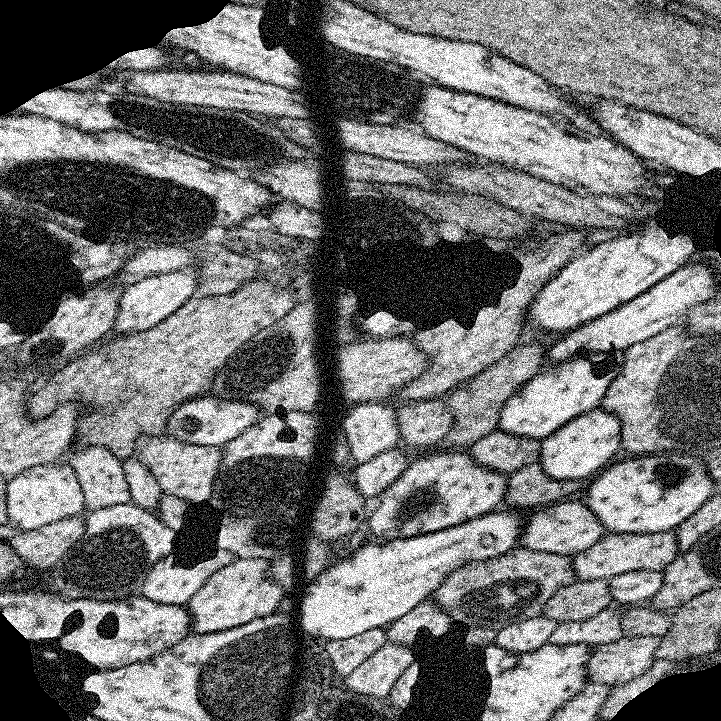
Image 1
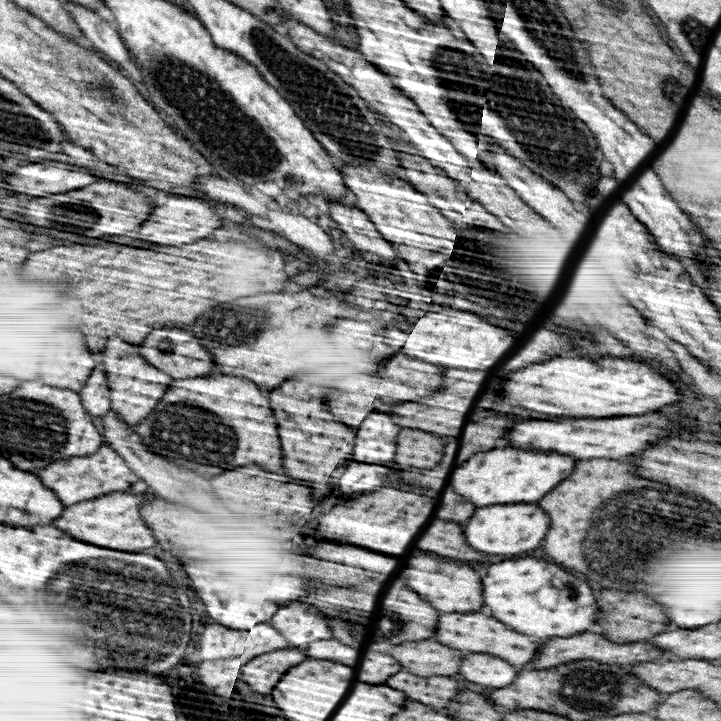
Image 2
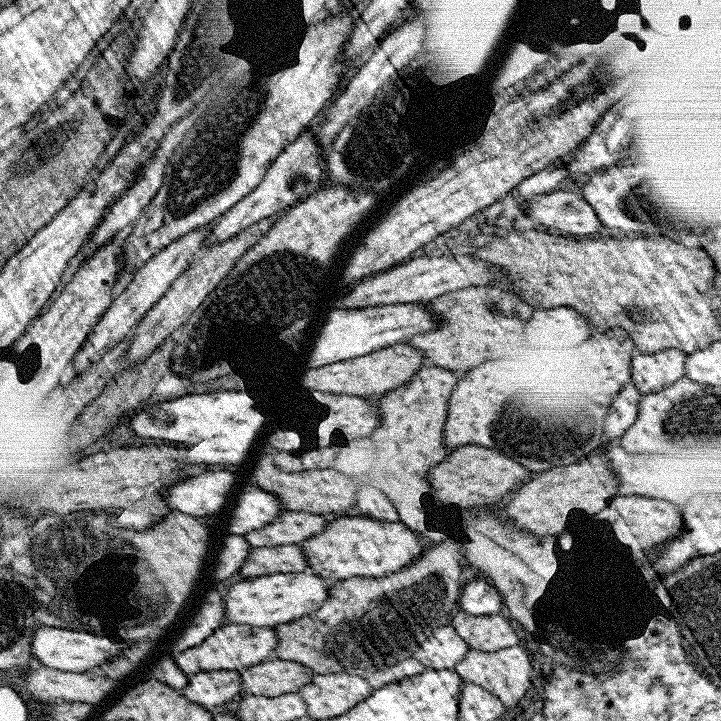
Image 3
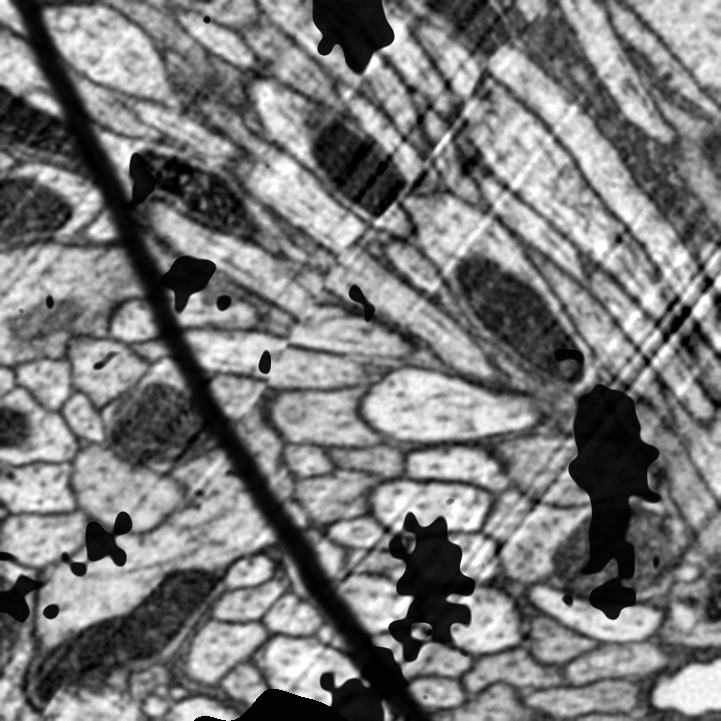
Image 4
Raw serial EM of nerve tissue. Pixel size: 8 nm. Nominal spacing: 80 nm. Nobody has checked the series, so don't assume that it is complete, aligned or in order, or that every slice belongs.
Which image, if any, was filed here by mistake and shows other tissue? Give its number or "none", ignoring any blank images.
none

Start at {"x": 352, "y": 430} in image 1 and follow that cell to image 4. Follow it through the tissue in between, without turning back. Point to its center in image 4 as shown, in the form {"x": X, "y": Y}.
{"x": 306, "y": 461}

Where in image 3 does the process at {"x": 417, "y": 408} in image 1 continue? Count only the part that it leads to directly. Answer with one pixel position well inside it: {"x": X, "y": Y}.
{"x": 319, "y": 459}

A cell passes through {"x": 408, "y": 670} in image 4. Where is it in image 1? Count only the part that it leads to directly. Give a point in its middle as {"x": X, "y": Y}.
{"x": 609, "y": 557}

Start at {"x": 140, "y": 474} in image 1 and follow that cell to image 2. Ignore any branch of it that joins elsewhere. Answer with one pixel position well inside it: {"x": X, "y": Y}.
{"x": 95, "y": 395}

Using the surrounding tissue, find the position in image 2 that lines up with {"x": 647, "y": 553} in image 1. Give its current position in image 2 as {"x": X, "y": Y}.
{"x": 518, "y": 648}

